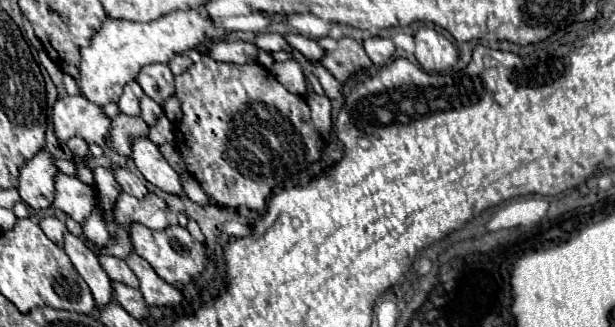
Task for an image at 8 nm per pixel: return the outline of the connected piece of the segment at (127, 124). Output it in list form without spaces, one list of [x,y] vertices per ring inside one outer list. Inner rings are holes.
[[[118,114],[110,118],[110,134],[106,136],[106,144],[112,146],[118,154],[130,156],[130,138],[132,136],[148,136],[148,126],[140,116]]]

